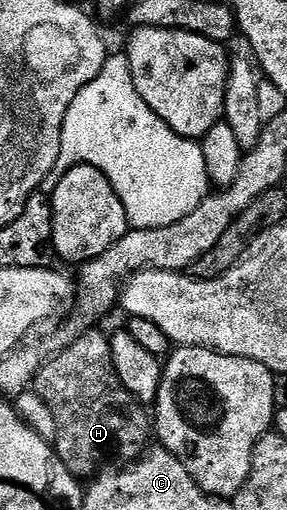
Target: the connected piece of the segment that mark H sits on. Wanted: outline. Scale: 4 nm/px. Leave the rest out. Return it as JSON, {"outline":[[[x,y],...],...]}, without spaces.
{"outline":[[[89,329],[66,349],[53,353],[36,373],[34,383],[34,393],[54,412],[56,455],[77,476],[91,475],[107,458],[117,458],[120,464],[135,462],[149,449],[149,411],[118,380],[109,335],[98,331]]]}

